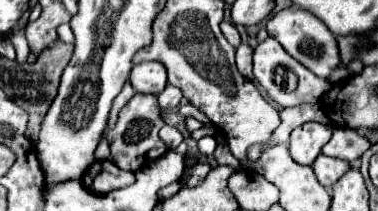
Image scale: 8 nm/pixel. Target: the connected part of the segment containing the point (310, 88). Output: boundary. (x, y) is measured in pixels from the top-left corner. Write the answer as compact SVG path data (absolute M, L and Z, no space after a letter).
M269 37L267 41L263 41L255 47L253 73L255 73L255 81L259 85L263 85L267 95L283 107L295 107L301 103L321 103L323 93L327 93L327 89L331 89L331 83L327 79L315 77L311 71L307 71L303 65L299 65L299 61L295 61L273 37Z

